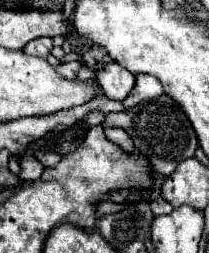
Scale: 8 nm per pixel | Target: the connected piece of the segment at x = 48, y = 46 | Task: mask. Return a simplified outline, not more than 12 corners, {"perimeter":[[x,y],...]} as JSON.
{"perimeter":[[36,38],[24,46],[30,56],[48,58],[50,38]]}

